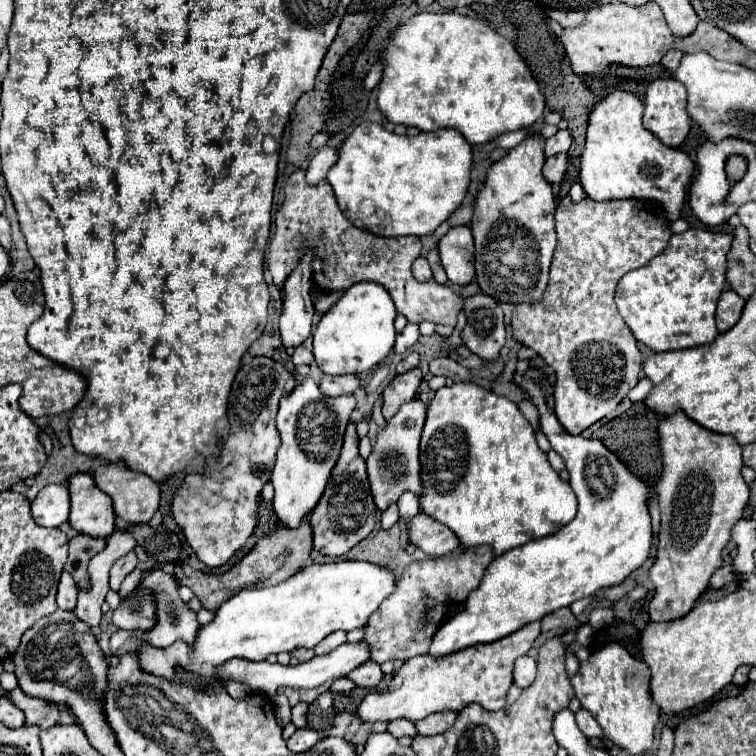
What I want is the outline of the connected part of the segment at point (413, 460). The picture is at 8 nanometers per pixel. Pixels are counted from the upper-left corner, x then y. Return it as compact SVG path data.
M413 398L405 402L393 418L385 420L385 426L377 434L373 452L367 458L367 474L369 474L371 494L381 512L385 512L389 504L397 504L403 492L415 492L417 496L423 494L423 484L419 476L421 474L419 440L421 440L425 416L427 416L427 406L419 398Z

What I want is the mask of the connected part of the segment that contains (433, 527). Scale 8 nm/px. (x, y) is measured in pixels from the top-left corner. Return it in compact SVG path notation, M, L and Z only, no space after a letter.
M419 512L409 524L409 542L433 558L445 556L461 546L459 538L447 526L423 512Z

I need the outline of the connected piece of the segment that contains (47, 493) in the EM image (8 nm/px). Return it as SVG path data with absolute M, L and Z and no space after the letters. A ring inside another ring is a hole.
M49 484L31 502L33 520L45 528L59 528L69 518L69 490L65 484Z

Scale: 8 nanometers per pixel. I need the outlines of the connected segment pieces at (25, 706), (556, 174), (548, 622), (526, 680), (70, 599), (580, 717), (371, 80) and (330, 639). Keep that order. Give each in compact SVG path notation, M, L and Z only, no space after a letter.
M19 688L11 690L7 698L25 714L25 726L39 726L41 730L47 730L59 722L59 710L47 700L27 698L27 694L23 694Z
M557 154L557 156L547 158L547 162L543 166L543 176L547 182L555 184L555 182L563 180L565 170L567 170L567 154Z
M563 608L563 610L557 610L549 616L545 616L541 620L541 632L549 632L549 630L559 630L559 628L565 628L571 630L571 628L579 628L573 612L569 608Z
M521 656L517 662L515 662L515 672L513 672L513 678L515 678L515 684L519 688L527 688L531 686L531 682L535 680L535 672L537 672L537 662L529 656Z
M63 572L61 580L59 580L59 592L57 592L57 606L61 610L73 610L75 604L77 604L77 594L79 594L79 588L75 586L71 574Z
M581 710L575 714L575 720L577 720L577 726L579 730L585 734L585 736L591 736L591 738L599 738L599 740L605 740L605 734L601 730L601 726L595 722L595 718L587 712L587 710Z
M378 60L368 72L364 80L364 90L366 92L374 89L381 79L381 75L384 69L385 63L383 60Z
M339 630L329 634L327 638L323 638L323 642L319 642L319 646L315 646L315 652L317 654L327 654L331 650L335 650L337 646L341 646L343 642L346 642L346 632Z

